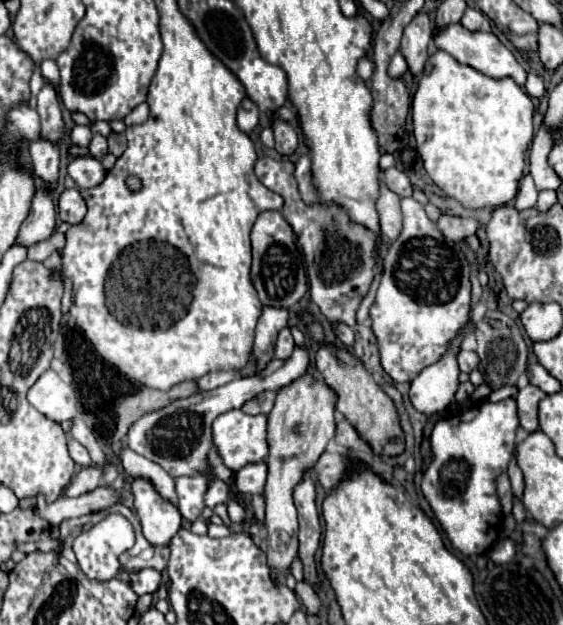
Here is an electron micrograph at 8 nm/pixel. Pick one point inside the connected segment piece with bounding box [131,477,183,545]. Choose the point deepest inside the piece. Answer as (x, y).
(160, 519)

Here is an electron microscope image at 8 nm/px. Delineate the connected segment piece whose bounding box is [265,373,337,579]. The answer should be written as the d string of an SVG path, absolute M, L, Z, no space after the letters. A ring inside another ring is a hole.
M305 373L293 383L277 391L275 405L269 413L269 475L265 485L265 527L267 527L267 561L273 577L281 579L289 573L291 561L297 557L297 509L293 505L293 487L303 479L303 473L313 467L327 443L335 437L335 405L337 393L325 383L315 381Z

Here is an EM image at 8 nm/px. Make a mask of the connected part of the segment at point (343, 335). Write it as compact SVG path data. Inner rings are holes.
M335 323L333 325L333 333L337 335L339 343L343 343L345 347L351 347L353 345L353 329L345 323Z

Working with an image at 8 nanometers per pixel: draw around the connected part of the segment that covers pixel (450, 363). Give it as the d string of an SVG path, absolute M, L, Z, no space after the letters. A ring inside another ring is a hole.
M469 323L463 333L453 341L453 347L439 359L439 363L425 367L413 381L411 381L411 391L409 391L409 401L411 405L425 413L425 415L433 415L437 411L443 411L457 387L457 375L459 375L459 367L457 367L457 353L459 353L459 345L463 341L463 337L473 329L473 323Z

